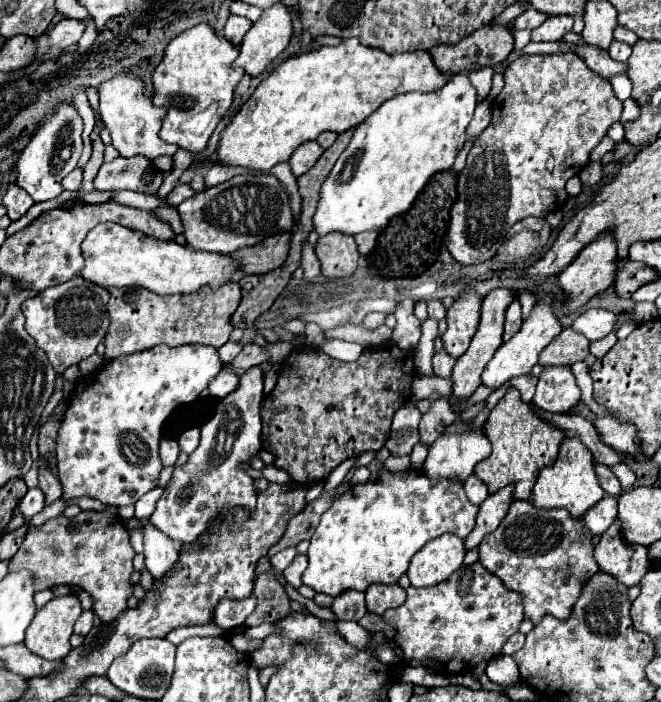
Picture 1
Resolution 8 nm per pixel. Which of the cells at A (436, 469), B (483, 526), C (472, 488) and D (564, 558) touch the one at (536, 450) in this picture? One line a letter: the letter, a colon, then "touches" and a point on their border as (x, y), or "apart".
A: touches (490, 451)
B: touches (502, 488)
C: touches (482, 482)
D: touches (521, 499)

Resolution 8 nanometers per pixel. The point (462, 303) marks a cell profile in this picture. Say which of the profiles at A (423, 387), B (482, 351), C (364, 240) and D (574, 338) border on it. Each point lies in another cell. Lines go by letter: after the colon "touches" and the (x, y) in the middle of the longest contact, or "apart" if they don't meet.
A: apart
B: touches (474, 333)
C: apart
D: apart

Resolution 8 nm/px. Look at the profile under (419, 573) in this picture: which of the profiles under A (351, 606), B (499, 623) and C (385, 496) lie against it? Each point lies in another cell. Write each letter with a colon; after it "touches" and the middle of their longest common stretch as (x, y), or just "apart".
A: apart
B: touches (435, 584)
C: touches (431, 540)

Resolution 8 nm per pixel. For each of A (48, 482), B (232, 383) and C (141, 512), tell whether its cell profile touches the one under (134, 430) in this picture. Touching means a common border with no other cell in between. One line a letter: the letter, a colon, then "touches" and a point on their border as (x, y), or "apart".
A: touches (61, 487)
B: touches (214, 377)
C: touches (145, 494)

